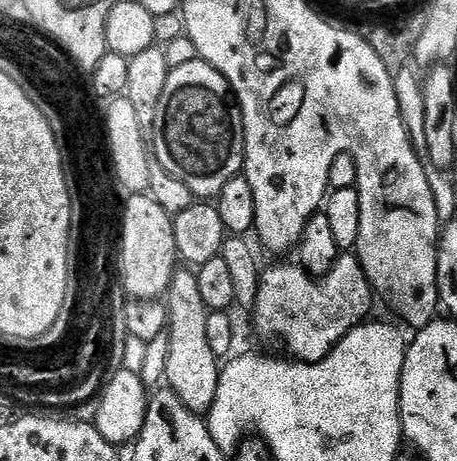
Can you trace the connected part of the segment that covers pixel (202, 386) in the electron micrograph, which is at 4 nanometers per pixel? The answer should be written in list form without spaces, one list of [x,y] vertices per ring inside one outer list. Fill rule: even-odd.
[[[181,268],[174,273],[173,281],[163,295],[163,305],[168,318],[169,340],[164,381],[188,410],[204,415],[211,408],[217,391],[219,360],[214,357],[210,345],[207,344],[207,320],[210,311],[206,310],[201,302],[197,275],[192,269]]]

